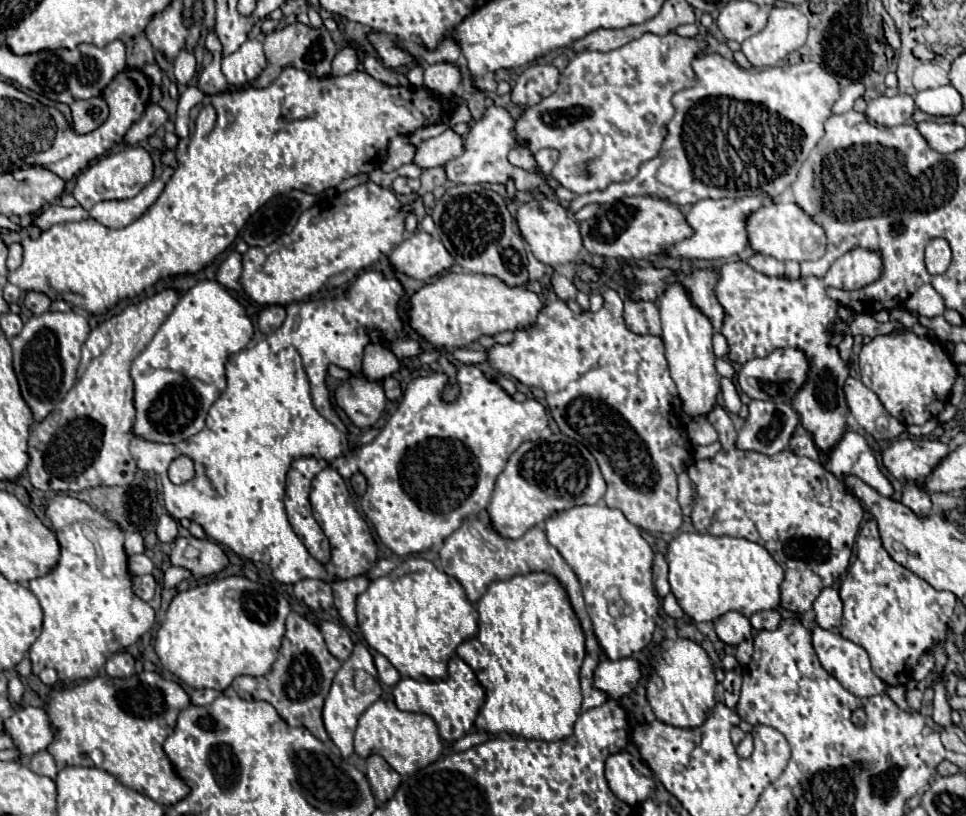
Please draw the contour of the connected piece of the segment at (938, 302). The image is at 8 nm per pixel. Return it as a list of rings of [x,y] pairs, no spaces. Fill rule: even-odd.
[[[922,285],[914,295],[908,297],[906,309],[916,311],[918,315],[926,315],[926,317],[938,317],[944,313],[944,301],[940,299],[940,295],[934,291],[932,285]]]

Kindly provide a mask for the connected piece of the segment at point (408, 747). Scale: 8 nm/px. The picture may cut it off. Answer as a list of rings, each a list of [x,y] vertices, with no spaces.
[[[378,699],[358,719],[354,733],[354,753],[358,755],[358,759],[366,759],[376,753],[384,757],[386,763],[400,775],[414,775],[416,771],[438,759],[438,755],[442,753],[442,741],[432,717],[424,713],[400,711],[394,701]]]

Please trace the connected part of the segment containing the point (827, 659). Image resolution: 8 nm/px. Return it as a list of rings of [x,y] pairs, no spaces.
[[[816,627],[816,629],[812,631],[812,639],[814,639],[814,649],[816,649],[816,655],[818,655],[820,663],[822,663],[822,667],[824,667],[830,675],[834,675],[834,677],[842,683],[844,689],[848,689],[848,691],[854,693],[856,697],[872,697],[872,695],[884,693],[886,683],[884,683],[880,677],[874,675],[872,667],[870,667],[868,653],[866,653],[860,645],[856,645],[856,643],[844,639],[844,637],[842,637],[840,633],[836,633],[836,631],[826,631],[826,629],[822,629],[822,627]]]

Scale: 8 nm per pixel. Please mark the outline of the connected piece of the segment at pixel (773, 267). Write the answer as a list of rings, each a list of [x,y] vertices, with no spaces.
[[[756,253],[756,255],[752,255],[752,257],[748,259],[748,265],[754,267],[756,271],[768,275],[768,277],[782,277],[782,275],[784,275],[784,263],[778,261],[778,259],[772,259],[772,257],[768,257],[768,255],[762,257],[760,253]]]

